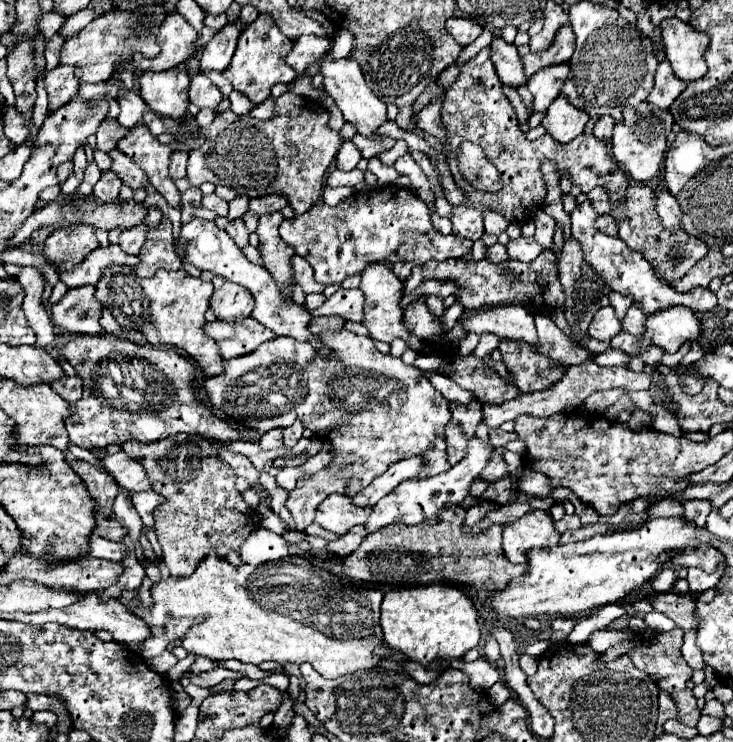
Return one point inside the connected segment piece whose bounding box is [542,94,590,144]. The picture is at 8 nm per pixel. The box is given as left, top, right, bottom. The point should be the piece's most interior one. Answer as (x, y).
(563, 121)

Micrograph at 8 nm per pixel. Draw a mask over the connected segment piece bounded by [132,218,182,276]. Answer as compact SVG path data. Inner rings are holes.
M168 218L160 222L158 228L152 228L146 236L146 244L140 252L140 268L132 268L136 276L154 276L156 270L180 270L180 258L174 254L172 224Z

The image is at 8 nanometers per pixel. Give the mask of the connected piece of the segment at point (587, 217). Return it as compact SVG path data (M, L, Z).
M582 202L574 208L574 212L570 214L572 218L572 236L582 244L584 248L584 258L588 260L588 264L592 264L596 268L596 272L600 272L600 276L604 276L606 284L620 294L632 296L636 304L640 304L644 308L644 312L654 314L658 310L666 310L672 306L688 306L696 312L706 312L712 310L716 306L716 294L712 294L710 290L702 290L702 288L694 288L686 294L676 292L668 282L664 282L660 276L656 276L656 272L652 270L650 262L644 260L644 256L640 252L634 252L632 248L626 246L626 242L622 238L612 238L604 232L600 232L596 228L596 218L600 214L592 208L592 202Z

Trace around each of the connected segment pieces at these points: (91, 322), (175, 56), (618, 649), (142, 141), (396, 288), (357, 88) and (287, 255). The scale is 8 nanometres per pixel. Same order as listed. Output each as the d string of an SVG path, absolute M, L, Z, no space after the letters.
M94 286L70 288L66 296L52 306L54 324L72 334L102 334L102 304L94 296Z
M168 14L164 24L160 26L160 56L148 60L144 56L134 56L134 64L136 68L144 70L152 70L152 72L162 72L162 70L170 70L176 68L178 64L186 64L194 54L196 54L196 40L198 40L198 32L178 14Z
M674 628L670 632L664 632L664 634L656 634L654 638L640 638L640 636L634 636L630 642L624 642L620 646L614 646L610 650L606 650L602 654L602 660L614 660L618 658L620 654L628 654L632 658L632 662L636 664L636 668L640 668L642 672L650 674L656 684L662 688L662 690L668 690L670 696L676 700L678 708L680 708L680 716L678 720L686 726L696 726L698 718L700 718L700 710L696 706L696 698L692 694L692 690L686 686L686 682L692 678L692 668L686 664L686 660L682 658L680 654L680 646L682 646L682 630L680 628Z
M136 124L128 130L128 134L116 146L120 152L136 160L140 168L146 172L150 184L166 198L166 202L174 208L180 206L180 192L174 180L168 174L170 164L170 146L162 144L146 124Z
M368 264L362 272L362 282L360 282L360 288L366 296L366 320L362 324L366 324L366 328L370 330L370 338L374 340L382 340L382 342L392 342L394 338L404 338L412 350L416 352L422 352L426 350L428 346L428 352L438 352L434 344L424 344L420 338L414 338L410 336L410 332L404 328L402 324L402 308L400 308L400 284L402 280L392 272L392 268L388 264Z
M342 58L342 60L336 60L336 62L324 62L320 66L320 70L324 74L322 88L336 100L336 106L342 110L344 120L354 124L356 130L362 136L366 136L370 140L380 140L382 136L378 132L378 128L388 122L388 118L386 118L386 104L366 86L366 80L362 76L360 66L354 60Z
M274 212L268 216L262 216L258 220L258 236L260 236L260 250L262 250L262 258L264 267L270 272L275 282L278 282L280 290L284 292L284 296L290 298L290 290L284 288L284 284L292 282L292 270L290 270L290 258L292 258L292 248L288 248L288 244L284 244L284 240L280 240L278 234L278 226L282 222L282 214Z

